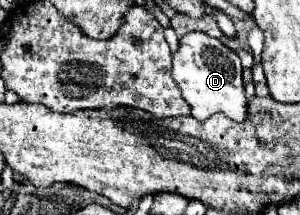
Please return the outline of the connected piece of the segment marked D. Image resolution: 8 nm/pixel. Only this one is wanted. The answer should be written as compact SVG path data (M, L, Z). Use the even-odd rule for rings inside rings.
M190 31L180 37L178 49L172 53L172 79L182 91L184 101L192 109L192 117L206 121L214 113L226 113L234 121L244 121L246 95L242 83L242 65L238 55L220 39L204 31Z

